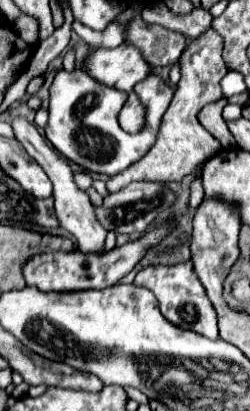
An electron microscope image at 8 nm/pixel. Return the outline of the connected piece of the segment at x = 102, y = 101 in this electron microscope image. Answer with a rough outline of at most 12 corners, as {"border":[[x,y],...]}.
{"border":[[58,70],[46,140],[86,172],[116,176],[156,140],[174,90],[136,84],[146,126],[118,124],[128,94]]}

